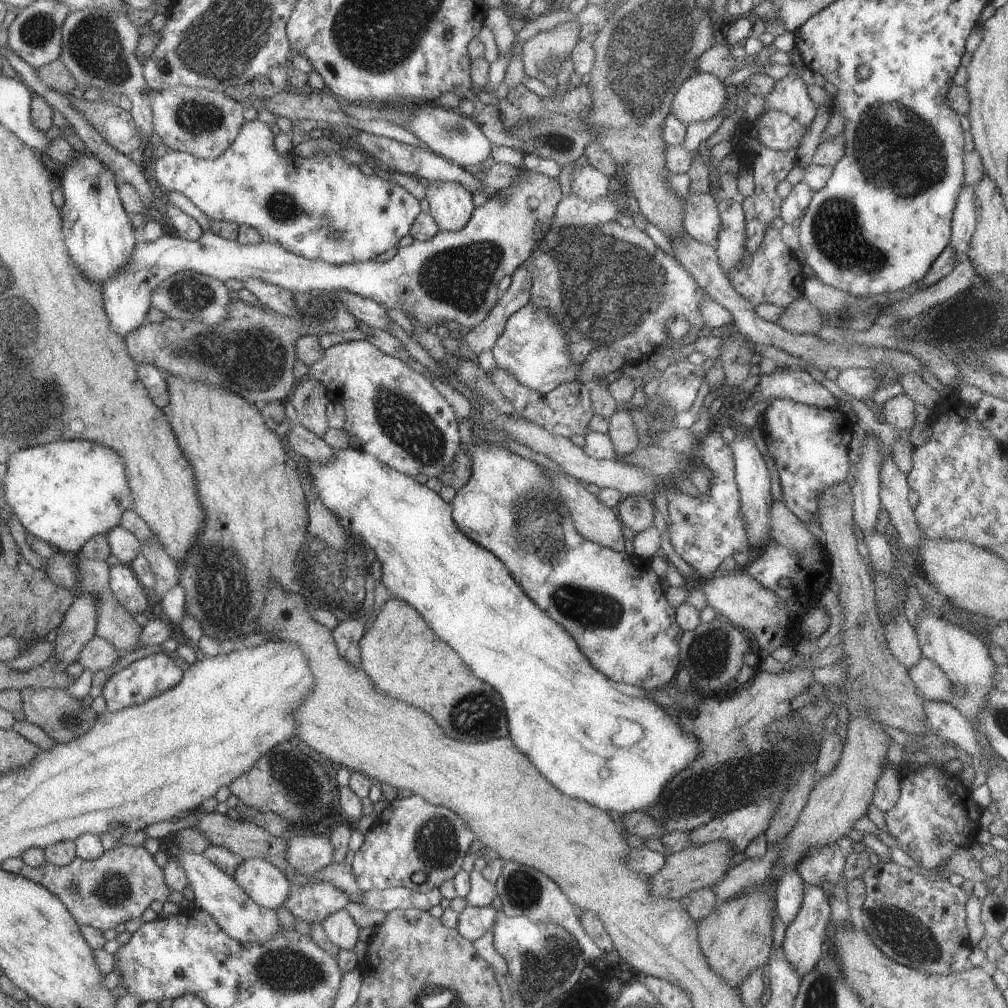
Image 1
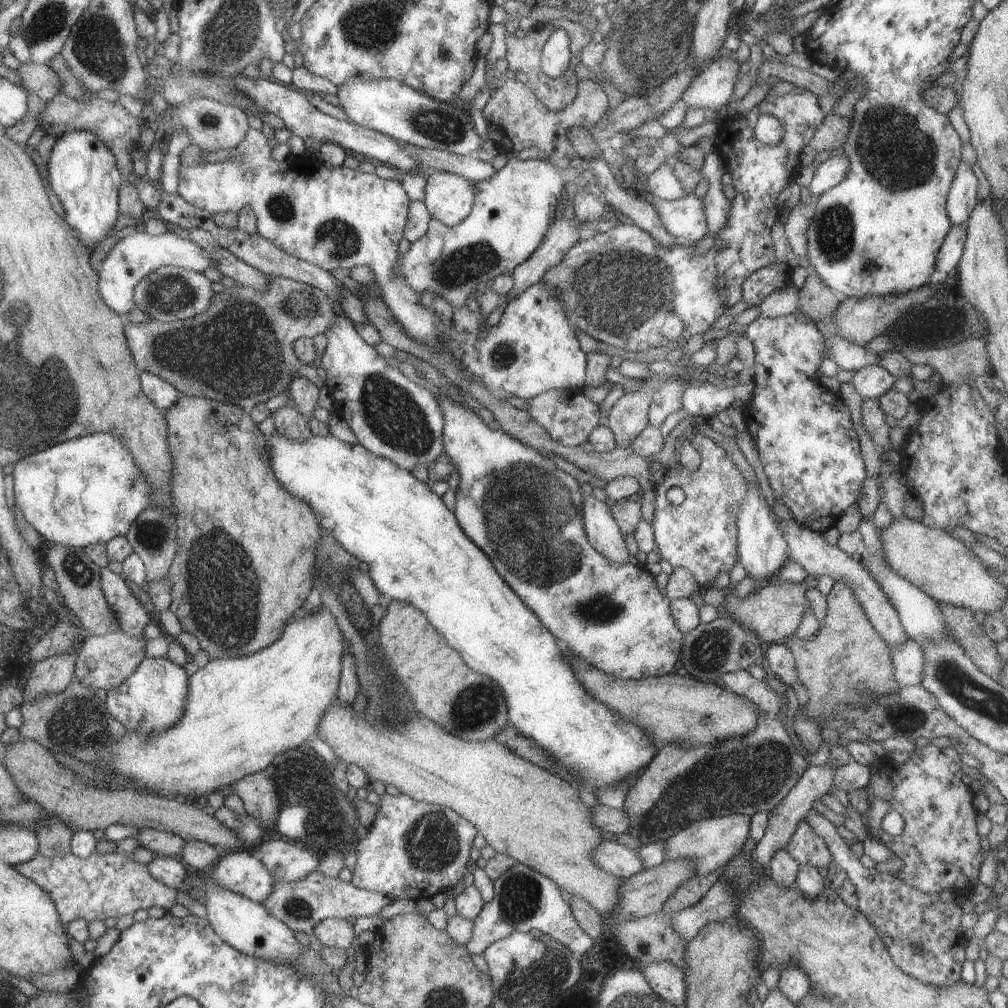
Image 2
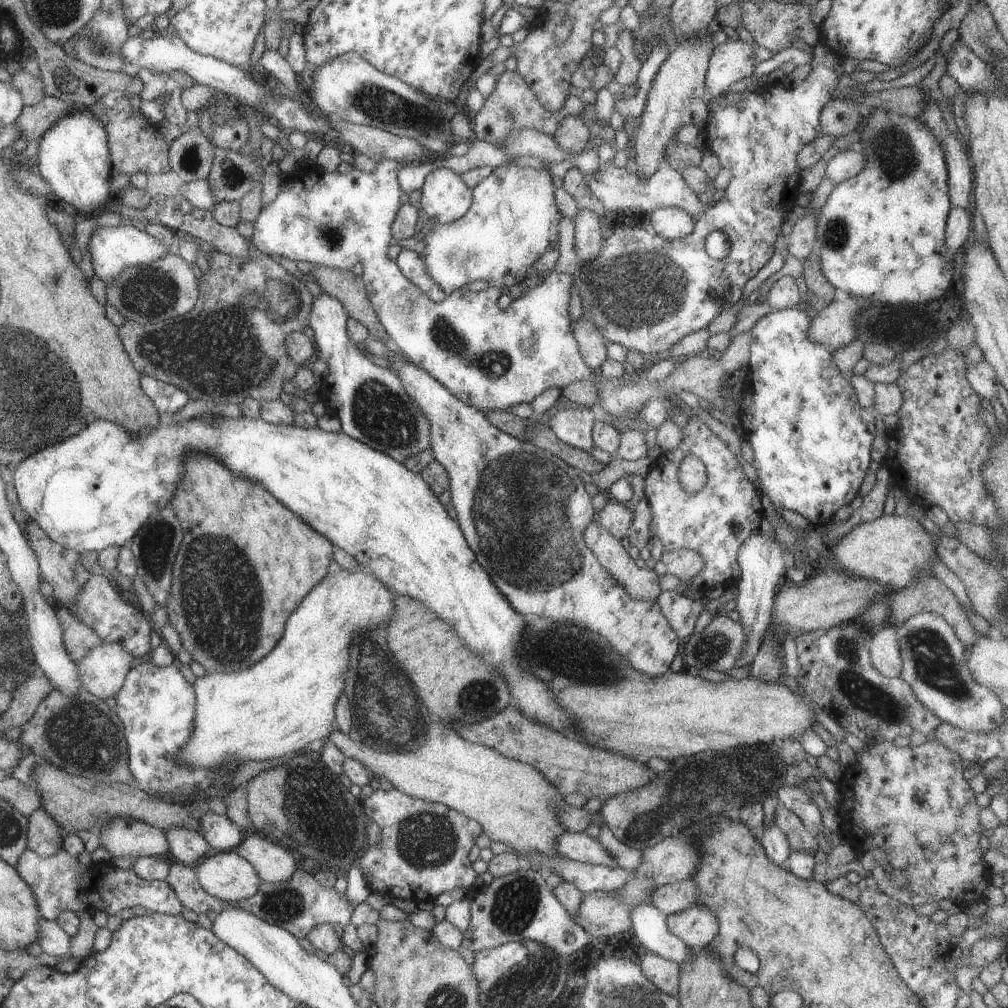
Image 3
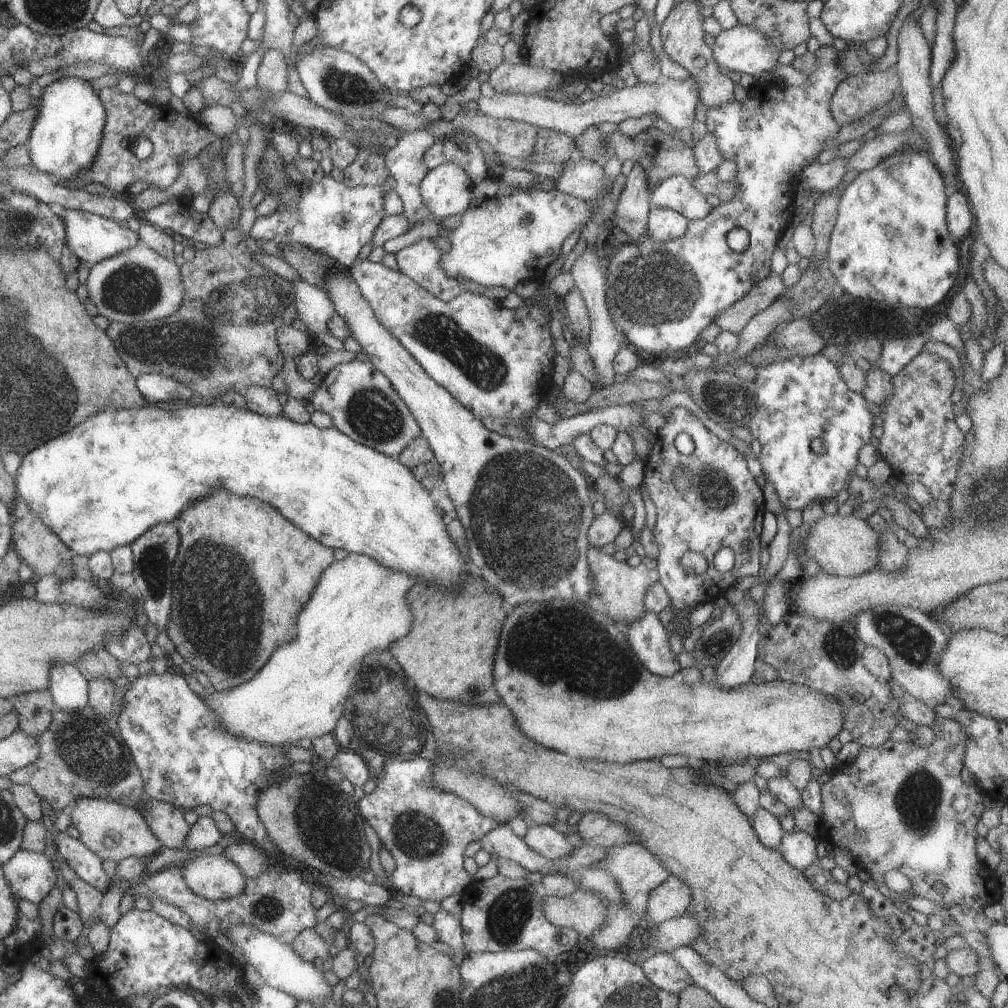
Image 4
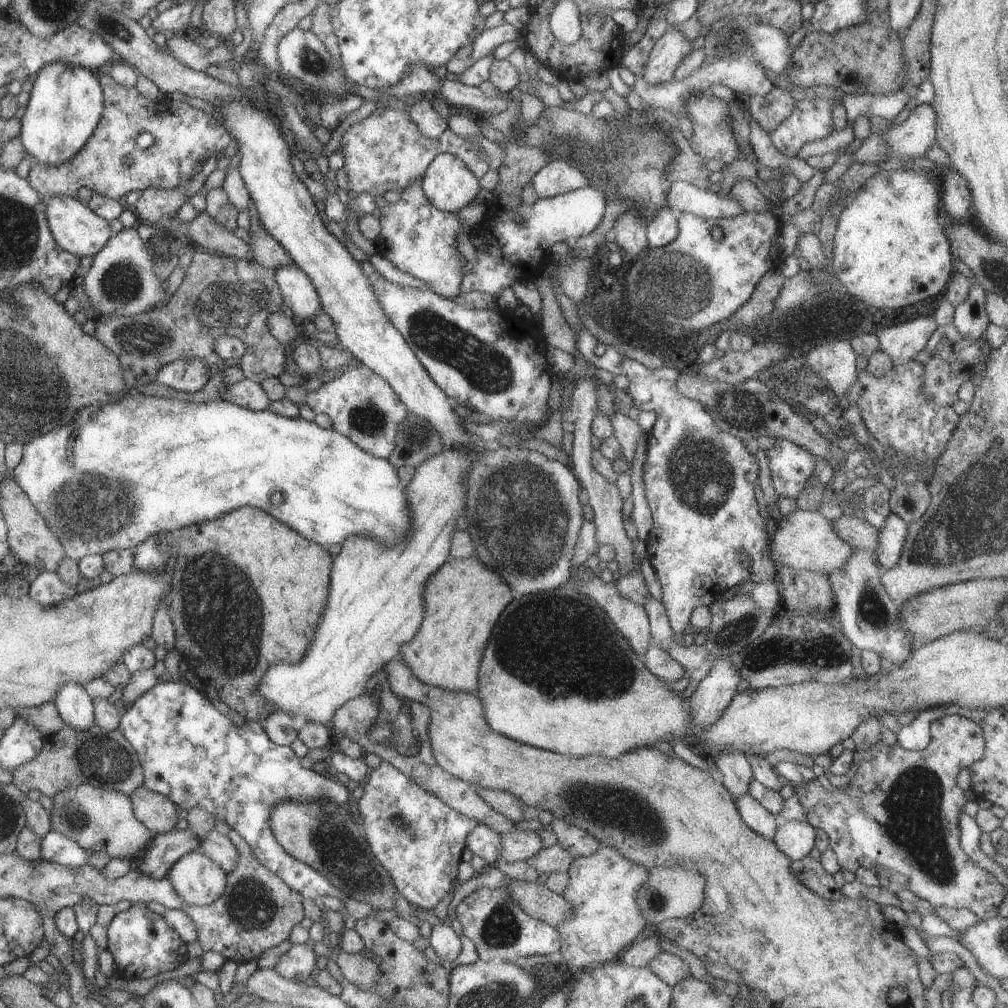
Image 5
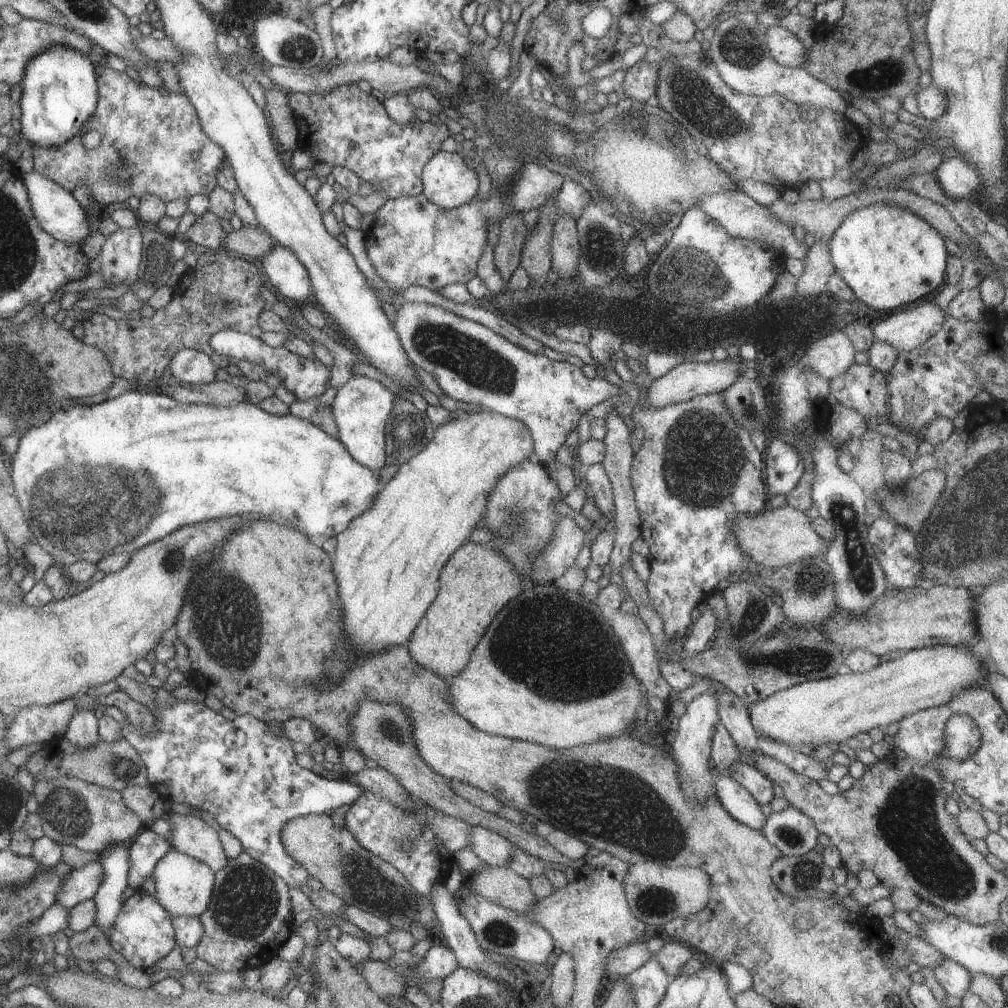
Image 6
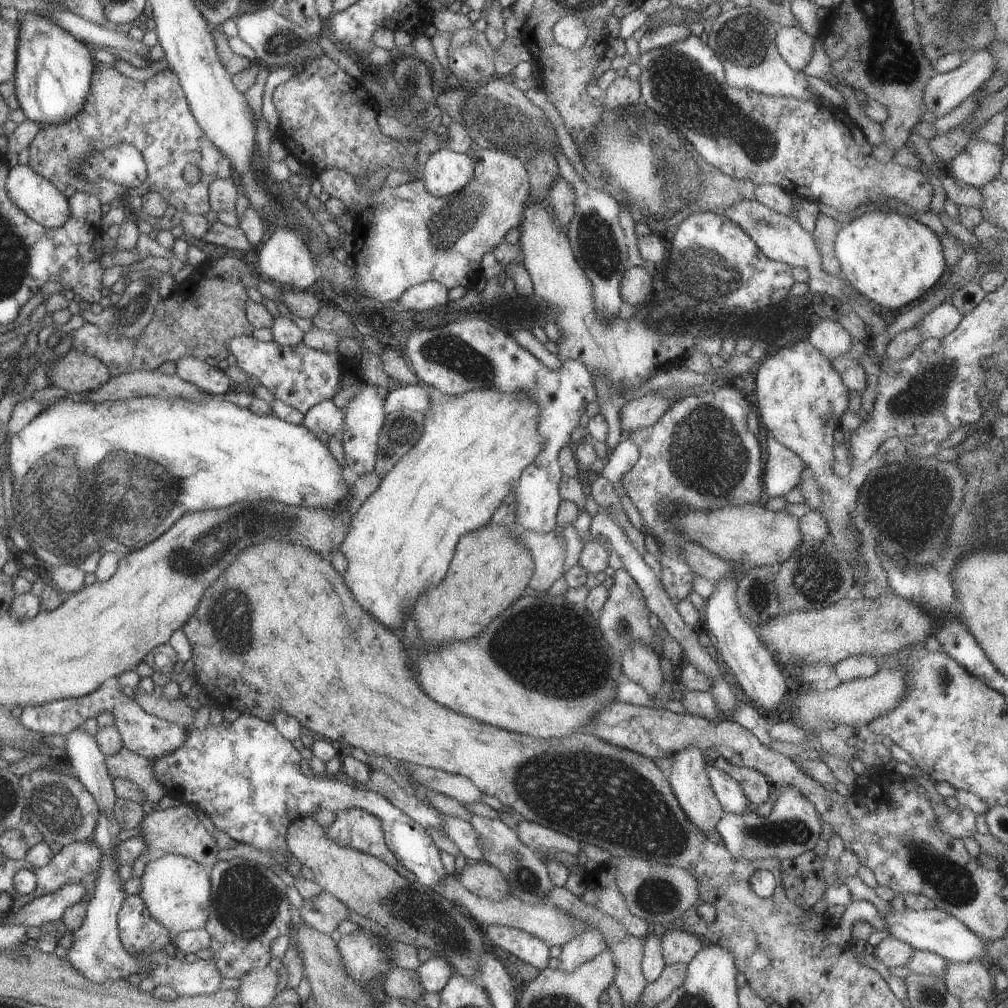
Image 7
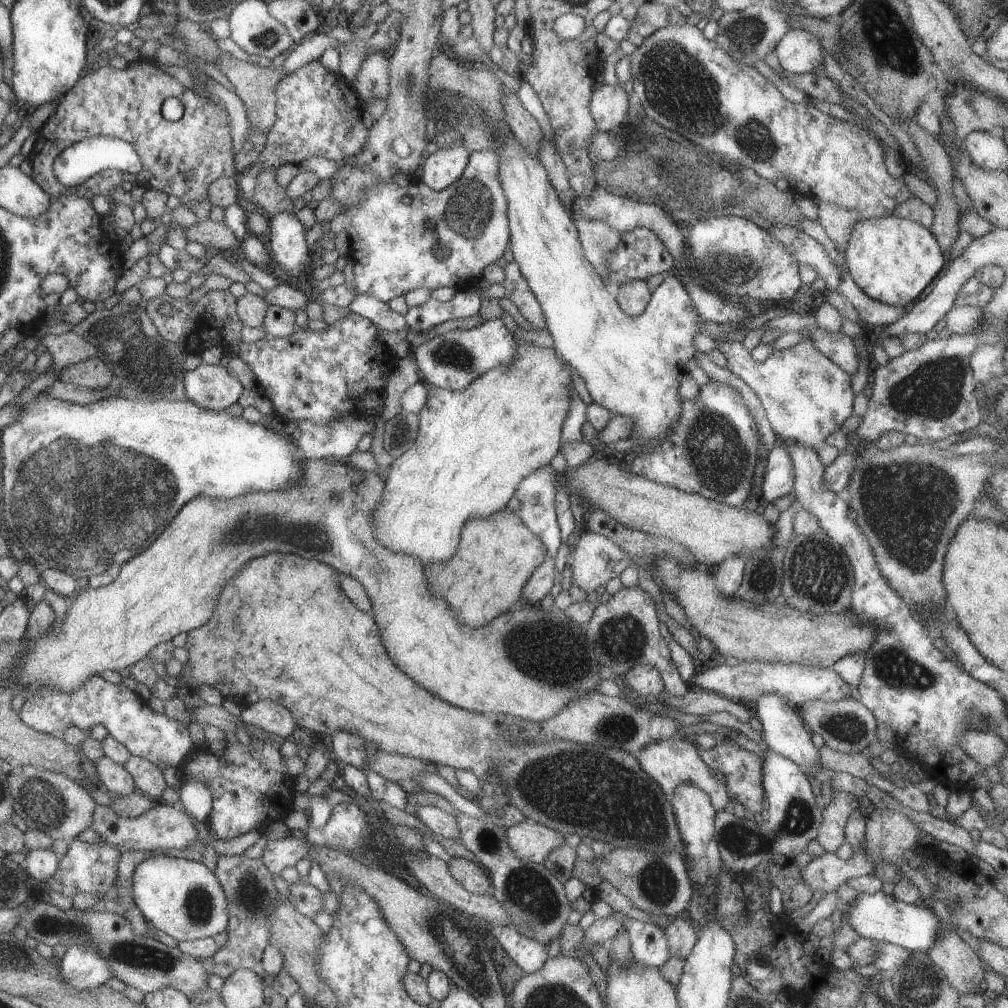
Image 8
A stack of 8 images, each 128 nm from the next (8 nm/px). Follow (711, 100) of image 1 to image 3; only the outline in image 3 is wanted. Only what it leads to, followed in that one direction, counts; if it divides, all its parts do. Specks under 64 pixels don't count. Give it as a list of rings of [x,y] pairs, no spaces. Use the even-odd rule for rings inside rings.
[[[731,40],[719,44],[711,54],[708,66],[704,75],[704,86],[708,95],[715,99],[721,97],[728,91],[729,86],[740,79],[749,77],[758,63],[754,60],[754,47],[748,46],[744,41]]]

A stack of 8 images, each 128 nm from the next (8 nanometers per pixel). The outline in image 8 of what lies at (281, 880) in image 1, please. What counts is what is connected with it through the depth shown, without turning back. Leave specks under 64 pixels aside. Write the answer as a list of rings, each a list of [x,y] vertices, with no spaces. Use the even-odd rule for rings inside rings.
[[[152,854],[132,875],[132,900],[140,914],[157,932],[178,942],[213,937],[226,930],[226,897],[211,870],[201,862]]]

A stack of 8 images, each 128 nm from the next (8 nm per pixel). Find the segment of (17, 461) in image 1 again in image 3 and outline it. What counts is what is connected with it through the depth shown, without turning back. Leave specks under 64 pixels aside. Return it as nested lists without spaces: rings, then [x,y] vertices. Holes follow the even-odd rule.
[[[195,416],[181,423],[171,422],[168,426],[159,426],[154,430],[147,429],[138,436],[131,436],[127,432],[123,432],[121,426],[107,422],[107,420],[97,420],[93,424],[89,424],[87,428],[83,428],[77,436],[71,436],[59,444],[47,446],[35,454],[31,454],[22,462],[16,465],[15,471],[12,473],[14,492],[23,510],[23,513],[28,517],[29,521],[37,524],[47,537],[56,544],[64,548],[71,549],[77,553],[85,553],[87,551],[94,551],[99,553],[106,547],[117,546],[121,547],[128,544],[130,539],[135,535],[135,532],[143,526],[149,516],[155,514],[160,509],[163,509],[173,495],[174,489],[178,486],[179,480],[182,479],[182,459],[187,451],[202,451],[212,457],[212,459],[219,460],[228,472],[234,474],[235,477],[242,477],[243,479],[251,480],[252,482],[261,484],[267,492],[269,492],[280,504],[283,504],[288,510],[291,510],[302,522],[305,522],[313,530],[317,530],[321,536],[325,536],[335,548],[342,549],[347,555],[353,557],[359,565],[367,568],[367,571],[384,587],[390,589],[391,593],[395,595],[407,594],[419,602],[423,602],[435,616],[439,616],[445,624],[449,624],[453,628],[453,632],[457,634],[457,638],[461,642],[465,642],[465,648],[471,650],[475,656],[479,656],[487,666],[493,666],[497,670],[497,674],[505,680],[511,698],[515,698],[517,702],[516,710],[521,712],[523,716],[527,716],[529,720],[535,720],[539,724],[545,722],[545,726],[549,726],[555,732],[573,732],[575,734],[575,726],[571,722],[571,714],[561,708],[551,690],[547,688],[547,684],[543,684],[539,678],[535,678],[533,674],[529,674],[527,670],[523,670],[519,658],[521,658],[521,642],[523,642],[523,630],[527,628],[527,624],[523,622],[521,614],[517,614],[511,604],[507,602],[501,592],[497,592],[495,584],[491,582],[491,578],[487,576],[487,572],[483,568],[479,568],[475,554],[469,550],[467,542],[464,540],[459,526],[455,521],[451,520],[445,511],[444,506],[441,506],[438,497],[423,483],[420,474],[413,473],[406,470],[402,463],[393,461],[389,456],[368,448],[365,444],[359,443],[357,440],[346,436],[342,431],[337,433],[329,433],[320,430],[317,427],[303,429],[297,427],[295,424],[291,425],[275,425],[264,422],[261,418],[249,419],[242,418],[227,418],[219,416]]]

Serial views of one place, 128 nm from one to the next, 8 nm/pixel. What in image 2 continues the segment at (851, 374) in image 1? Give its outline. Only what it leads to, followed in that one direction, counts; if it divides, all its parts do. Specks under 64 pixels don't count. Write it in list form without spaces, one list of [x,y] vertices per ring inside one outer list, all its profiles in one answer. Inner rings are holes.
[[[880,365],[862,367],[855,371],[849,382],[862,400],[880,398],[893,383],[894,379]]]

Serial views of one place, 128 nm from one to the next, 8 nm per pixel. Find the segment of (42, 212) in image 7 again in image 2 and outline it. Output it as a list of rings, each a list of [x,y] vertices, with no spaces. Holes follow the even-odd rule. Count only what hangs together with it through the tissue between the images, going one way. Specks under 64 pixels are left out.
[[[142,229],[120,238],[119,242],[109,249],[101,271],[98,273],[98,292],[103,303],[114,314],[124,318],[134,308],[134,289],[139,282],[160,267],[180,267],[197,273],[203,273],[214,264],[207,254],[189,241],[183,234],[149,235]]]

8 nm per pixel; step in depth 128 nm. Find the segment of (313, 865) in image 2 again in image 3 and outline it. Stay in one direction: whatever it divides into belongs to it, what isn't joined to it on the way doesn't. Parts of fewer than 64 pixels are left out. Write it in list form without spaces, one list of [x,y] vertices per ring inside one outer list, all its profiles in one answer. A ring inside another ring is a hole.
[[[257,834],[243,839],[235,852],[253,866],[261,882],[287,881],[297,870],[298,857],[289,848],[263,840]]]

